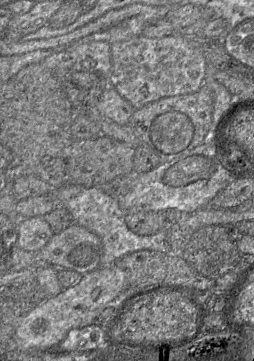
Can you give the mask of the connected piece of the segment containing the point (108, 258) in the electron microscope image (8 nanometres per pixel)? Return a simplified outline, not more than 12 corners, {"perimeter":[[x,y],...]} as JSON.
{"perimeter":[[101,187],[52,195],[102,242],[100,266],[138,251],[168,254],[167,232],[141,236]]}

